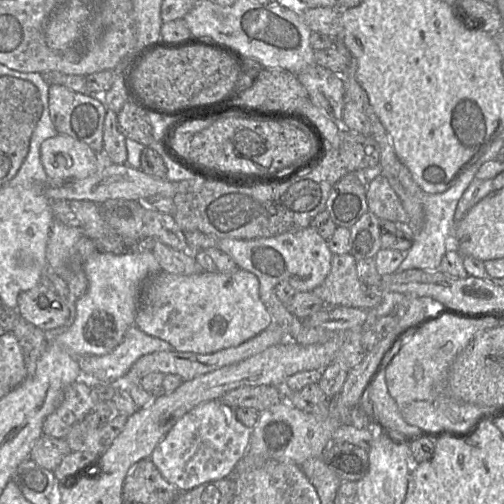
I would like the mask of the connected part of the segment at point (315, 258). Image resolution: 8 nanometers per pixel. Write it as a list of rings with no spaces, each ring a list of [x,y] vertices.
[[[307,227],[295,232],[287,232],[269,238],[232,239],[217,242],[218,248],[228,254],[239,268],[257,276],[260,284],[259,295],[270,313],[273,323],[284,329],[284,304],[275,294],[275,287],[285,281],[297,292],[311,292],[321,285],[331,271],[332,252],[327,241],[313,228]]]

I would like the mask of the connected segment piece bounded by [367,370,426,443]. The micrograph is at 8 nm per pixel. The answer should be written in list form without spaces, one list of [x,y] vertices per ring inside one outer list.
[[[384,370],[367,389],[373,406],[373,413],[369,414],[382,432],[397,443],[413,442],[426,433],[404,420],[396,401],[388,391],[386,377]]]

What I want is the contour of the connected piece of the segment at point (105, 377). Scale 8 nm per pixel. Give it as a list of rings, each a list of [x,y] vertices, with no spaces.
[[[133,325],[128,328],[123,341],[109,354],[103,356],[83,355],[78,358],[83,377],[89,379],[89,384],[112,384],[116,381],[122,383],[123,378],[129,372],[133,364],[142,356],[160,351],[176,351],[168,342],[150,336]]]

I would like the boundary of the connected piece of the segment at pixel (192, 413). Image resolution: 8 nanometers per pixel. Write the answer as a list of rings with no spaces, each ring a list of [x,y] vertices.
[[[220,400],[207,401],[187,412],[174,424],[156,445],[150,459],[168,482],[174,484],[180,492],[188,491],[203,483],[230,476],[235,465],[246,453],[250,443],[251,430],[238,421],[235,408]]]

